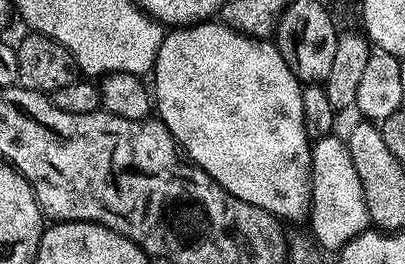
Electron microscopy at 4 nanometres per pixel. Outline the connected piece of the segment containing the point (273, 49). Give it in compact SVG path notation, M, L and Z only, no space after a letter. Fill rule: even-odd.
M197 22L187 26L176 26L165 35L162 46L158 50L154 69L155 76L156 81L151 81L150 84L151 91L154 93L155 115L160 115L157 116L159 123L168 128L169 134L189 161L202 169L214 183L224 188L230 195L237 196L242 202L252 204L255 208L266 210L277 218L287 221L286 219L296 220L299 216L307 217L309 215L312 203L312 149L302 118L302 84L292 73L290 66L286 66L280 49L276 47L275 43L264 38L244 36L223 22Z

